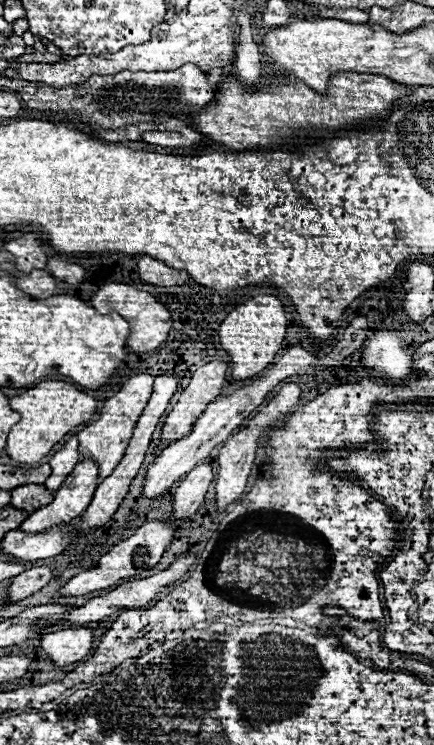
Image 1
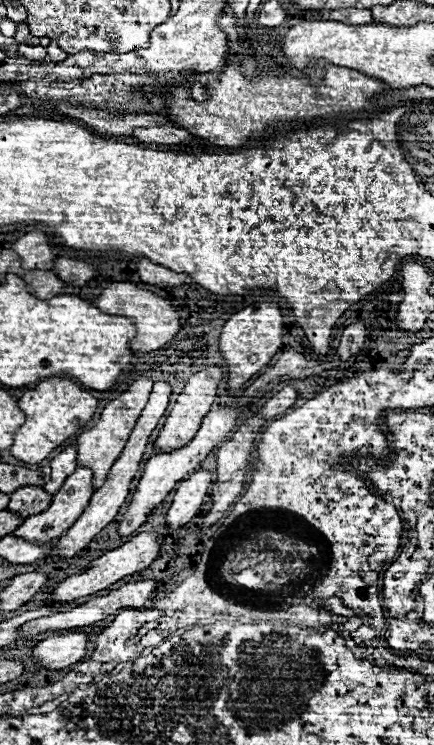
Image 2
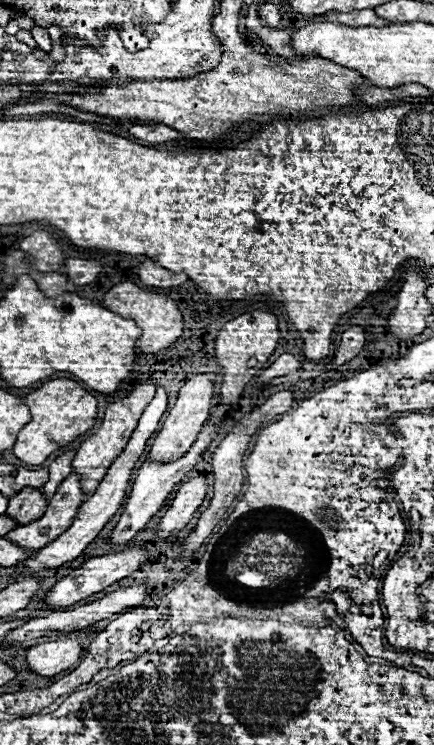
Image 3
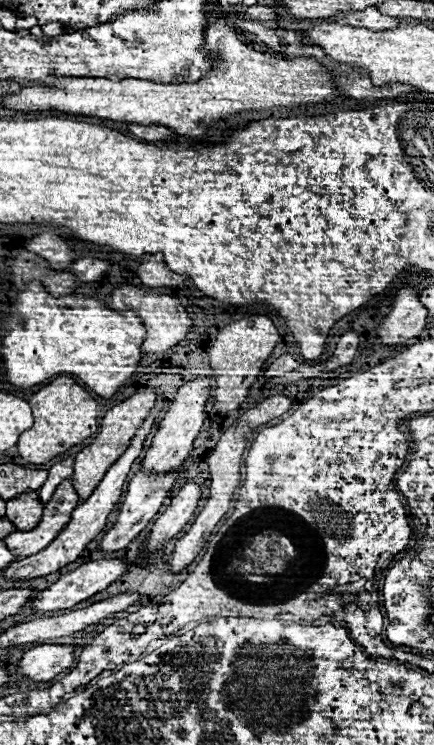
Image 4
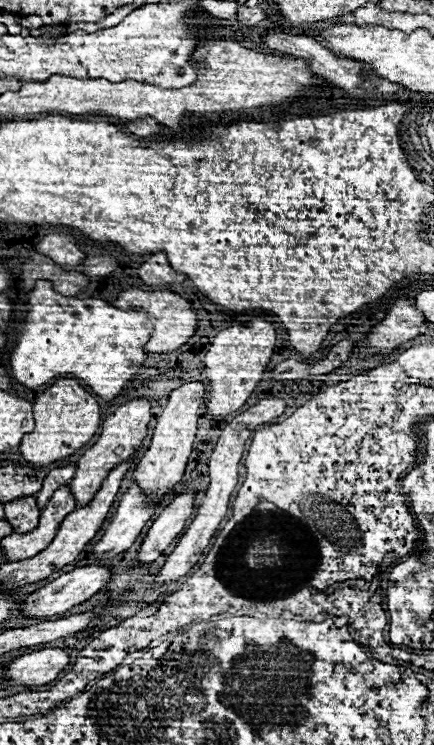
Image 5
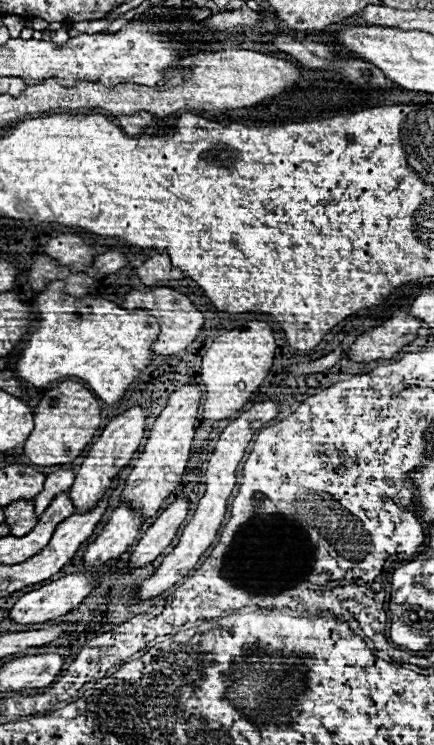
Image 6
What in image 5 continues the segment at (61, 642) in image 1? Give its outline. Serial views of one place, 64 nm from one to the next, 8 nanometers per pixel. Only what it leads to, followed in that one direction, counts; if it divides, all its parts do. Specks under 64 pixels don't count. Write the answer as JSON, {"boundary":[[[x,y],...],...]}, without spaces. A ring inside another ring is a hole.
{"boundary":[[[42,648],[30,654],[16,658],[4,678],[10,684],[26,684],[26,686],[40,686],[52,682],[66,666],[70,664],[70,656],[62,648]]]}

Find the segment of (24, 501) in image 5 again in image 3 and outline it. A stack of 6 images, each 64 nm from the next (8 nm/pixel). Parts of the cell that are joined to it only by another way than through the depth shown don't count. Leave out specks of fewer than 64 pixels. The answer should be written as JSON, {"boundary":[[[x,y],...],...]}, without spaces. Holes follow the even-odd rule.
{"boundary":[[[28,486],[10,498],[6,514],[14,516],[18,524],[28,524],[30,520],[36,520],[38,516],[42,516],[42,512],[46,512],[46,504],[48,500],[42,496],[42,492]]]}

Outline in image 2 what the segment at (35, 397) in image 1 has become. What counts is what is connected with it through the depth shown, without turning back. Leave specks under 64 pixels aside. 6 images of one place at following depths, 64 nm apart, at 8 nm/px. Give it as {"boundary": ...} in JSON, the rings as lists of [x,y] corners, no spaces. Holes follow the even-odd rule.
{"boundary":[[[55,376],[41,381],[18,398],[18,408],[26,414],[26,422],[14,432],[14,442],[10,446],[12,456],[26,464],[42,462],[56,446],[76,434],[76,430],[94,416],[96,406],[98,400],[69,379]]]}

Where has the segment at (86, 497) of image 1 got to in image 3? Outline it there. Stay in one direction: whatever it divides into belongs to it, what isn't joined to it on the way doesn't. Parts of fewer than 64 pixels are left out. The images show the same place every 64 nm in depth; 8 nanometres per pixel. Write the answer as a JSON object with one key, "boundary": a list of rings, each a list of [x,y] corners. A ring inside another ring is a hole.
{"boundary":[[[70,474],[60,484],[58,492],[50,498],[48,510],[42,518],[32,520],[26,526],[18,526],[6,536],[10,536],[10,540],[14,540],[16,544],[22,544],[24,548],[34,548],[34,550],[40,550],[46,544],[50,544],[50,540],[58,538],[66,528],[70,528],[78,508],[86,500],[86,492],[82,490],[80,478],[82,478],[80,474]]]}

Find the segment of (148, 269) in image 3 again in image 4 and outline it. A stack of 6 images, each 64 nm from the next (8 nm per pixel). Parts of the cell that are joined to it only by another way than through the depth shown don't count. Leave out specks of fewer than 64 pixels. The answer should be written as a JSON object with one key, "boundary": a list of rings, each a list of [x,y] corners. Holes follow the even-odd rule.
{"boundary":[[[148,260],[148,262],[140,264],[138,276],[140,276],[142,284],[150,286],[150,288],[180,286],[186,280],[186,276],[180,276],[180,274],[174,274],[172,270],[168,270],[162,260]]]}

